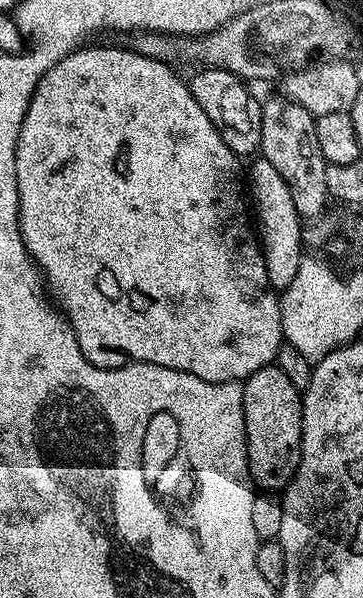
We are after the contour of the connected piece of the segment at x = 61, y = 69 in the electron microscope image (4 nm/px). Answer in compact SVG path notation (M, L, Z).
M87 44L82 48L72 51L71 54L65 56L59 63L54 64L53 68L49 68L49 70L41 76L40 82L33 92L33 100L29 102L29 112L25 112L25 120L21 124L21 136L17 136L19 227L21 228L21 236L25 240L25 248L29 252L29 256L32 262L35 263L39 273L43 275L45 286L49 291L50 297L57 303L58 309L61 311L63 317L66 318L69 325L73 328L73 332L77 336L77 344L81 348L85 360L89 360L89 364L93 364L97 368L117 368L121 365L122 358L119 357L124 354L124 359L132 362L148 362L149 364L157 364L158 366L173 368L174 370L187 370L193 376L197 376L209 384L242 383L250 374L257 372L261 368L272 365L272 363L278 359L279 347L284 345L284 340L283 317L281 316L281 308L279 307L281 298L273 289L269 276L267 275L263 248L257 237L256 231L253 229L253 222L249 217L249 206L245 201L245 186L244 183L243 186L239 183L240 155L235 154L229 148L229 144L225 144L225 140L221 140L221 132L217 132L213 120L209 120L209 116L205 116L205 112L201 112L201 104L197 104L197 100L193 100L190 85L188 85L184 79L182 82L182 80L171 71L172 67L168 65L168 63L158 62L156 58L138 54L134 48L122 50L119 46L91 45L92 44Z

